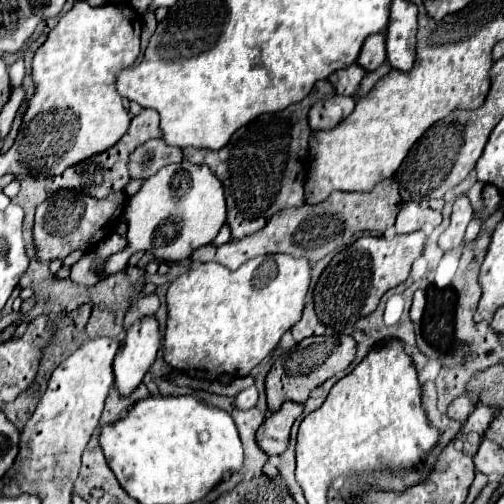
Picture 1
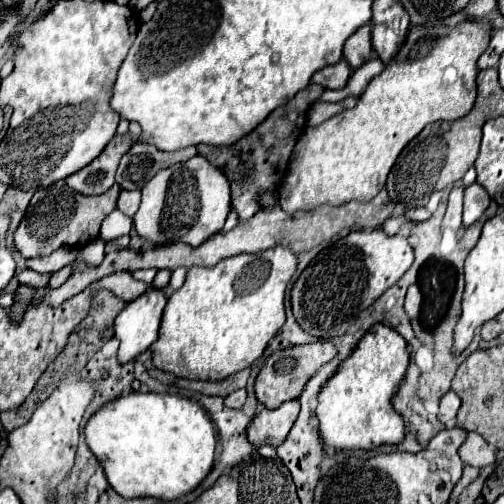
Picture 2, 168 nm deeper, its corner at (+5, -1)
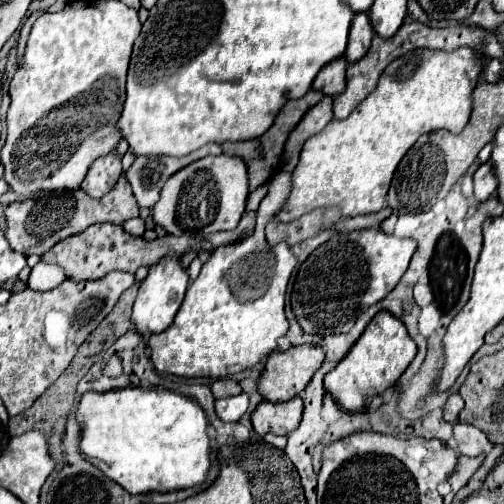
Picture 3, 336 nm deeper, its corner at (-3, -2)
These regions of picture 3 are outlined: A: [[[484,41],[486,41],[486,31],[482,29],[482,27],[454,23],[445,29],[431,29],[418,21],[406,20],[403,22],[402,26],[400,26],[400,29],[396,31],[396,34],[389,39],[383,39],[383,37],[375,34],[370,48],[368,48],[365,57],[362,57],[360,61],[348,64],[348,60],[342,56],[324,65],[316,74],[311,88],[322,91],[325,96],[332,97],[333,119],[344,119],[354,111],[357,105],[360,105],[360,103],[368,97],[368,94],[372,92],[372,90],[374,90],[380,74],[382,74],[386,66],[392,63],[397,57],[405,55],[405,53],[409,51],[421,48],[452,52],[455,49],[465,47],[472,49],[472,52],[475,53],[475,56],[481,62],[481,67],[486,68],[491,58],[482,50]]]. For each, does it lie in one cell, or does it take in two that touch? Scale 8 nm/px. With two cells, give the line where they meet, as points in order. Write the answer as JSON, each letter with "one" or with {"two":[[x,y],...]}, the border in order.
{"A":{"two":[[348,64],[345,71],[344,89],[332,97]]}}

